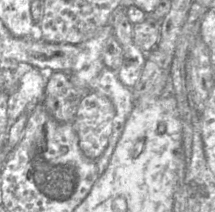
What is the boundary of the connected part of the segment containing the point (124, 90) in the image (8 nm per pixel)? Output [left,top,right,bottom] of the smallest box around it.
[91,67,134,176]

